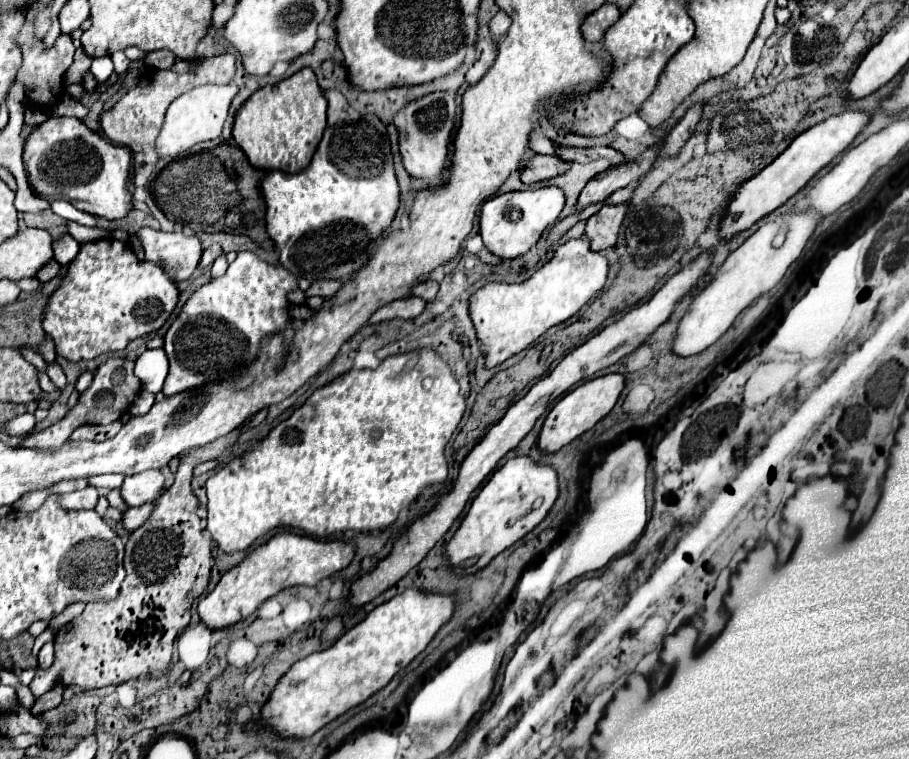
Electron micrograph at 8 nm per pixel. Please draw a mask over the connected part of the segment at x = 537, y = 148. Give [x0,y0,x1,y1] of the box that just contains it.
[528,130,556,154]

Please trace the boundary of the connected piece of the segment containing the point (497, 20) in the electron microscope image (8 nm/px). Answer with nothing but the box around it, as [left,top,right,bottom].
[490,10,512,44]

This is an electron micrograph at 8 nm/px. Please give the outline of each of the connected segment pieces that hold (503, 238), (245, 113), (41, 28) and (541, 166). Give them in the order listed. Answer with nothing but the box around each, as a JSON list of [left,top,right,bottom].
[[480,186,564,258],[232,68,326,174],[36,8,50,38],[520,156,570,184]]

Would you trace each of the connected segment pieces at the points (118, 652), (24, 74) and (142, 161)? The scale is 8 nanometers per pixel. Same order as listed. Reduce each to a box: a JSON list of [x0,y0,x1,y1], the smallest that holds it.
[[30,434,236,698],[16,10,74,108],[100,54,234,186]]

